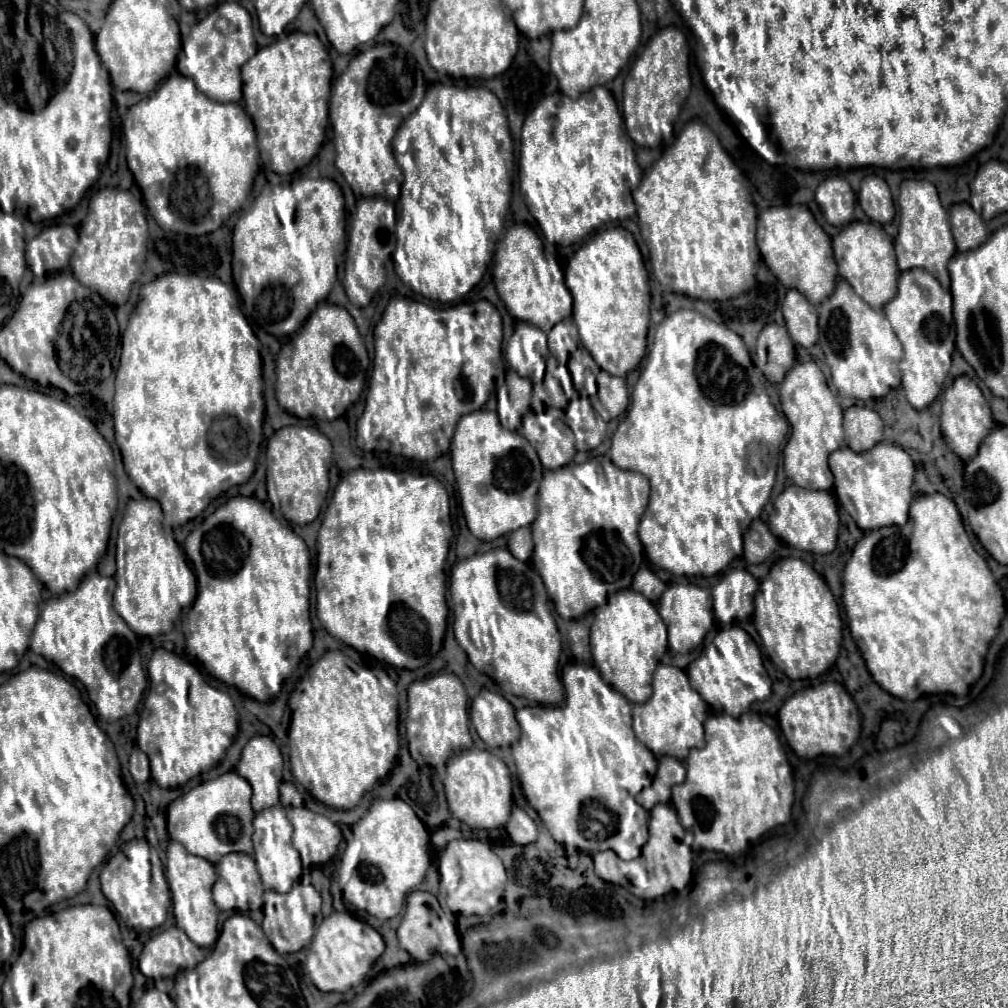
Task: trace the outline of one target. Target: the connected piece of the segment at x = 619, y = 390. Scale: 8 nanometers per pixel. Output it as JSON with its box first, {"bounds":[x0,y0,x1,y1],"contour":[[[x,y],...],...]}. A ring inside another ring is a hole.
{"bounds":[597,372,629,418],"contour":[[[607,372],[597,374],[597,388],[599,388],[599,400],[607,408],[607,412],[617,418],[627,410],[629,394],[625,388],[625,380],[611,376]]]}

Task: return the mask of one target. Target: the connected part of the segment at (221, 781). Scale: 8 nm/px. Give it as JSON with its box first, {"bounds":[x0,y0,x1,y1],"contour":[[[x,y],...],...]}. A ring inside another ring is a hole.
{"bounds":[167,772,253,864],"contour":[[[227,772],[173,800],[167,810],[167,832],[171,840],[181,842],[191,854],[217,864],[231,852],[253,854],[253,816],[249,782],[235,772]]]}

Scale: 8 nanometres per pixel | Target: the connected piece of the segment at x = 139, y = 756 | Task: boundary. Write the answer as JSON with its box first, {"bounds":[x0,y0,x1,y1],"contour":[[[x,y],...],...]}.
{"bounds":[129,748,149,782],"contour":[[[135,748],[129,756],[129,770],[131,770],[135,782],[149,780],[149,758],[139,748]]]}

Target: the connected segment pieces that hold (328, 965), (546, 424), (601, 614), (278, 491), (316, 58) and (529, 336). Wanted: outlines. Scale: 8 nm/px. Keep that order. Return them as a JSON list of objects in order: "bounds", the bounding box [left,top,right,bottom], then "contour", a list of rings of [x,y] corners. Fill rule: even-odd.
[{"bounds":[307,911,385,992],"contour":[[[334,911],[321,922],[309,946],[307,970],[311,982],[321,992],[347,992],[365,978],[365,974],[371,970],[373,962],[383,954],[383,950],[385,942],[375,928],[348,911]]]},{"bounds":[516,396,575,470],"contour":[[[532,396],[530,400],[530,410],[525,414],[525,418],[522,418],[520,426],[516,430],[518,434],[523,434],[531,445],[535,448],[539,458],[541,458],[541,464],[549,470],[559,470],[563,468],[565,464],[569,464],[575,456],[575,436],[571,432],[571,428],[564,422],[565,409],[548,407],[544,411],[535,412],[531,406]]]},{"bounds":[591,590,667,702],"contour":[[[621,590],[609,596],[607,604],[595,612],[595,620],[591,626],[591,654],[595,668],[601,672],[601,676],[619,690],[629,702],[645,702],[651,696],[651,678],[653,672],[661,660],[661,656],[667,650],[667,628],[657,612],[657,608],[639,592],[635,590]]]},{"bounds":[266,426,331,524],"contour":[[[287,426],[277,430],[266,448],[266,488],[272,508],[293,524],[313,522],[327,498],[331,457],[331,442],[315,426]]]},{"bounds":[241,31,331,174],"contour":[[[299,31],[287,33],[283,39],[279,38],[273,44],[261,48],[251,60],[241,66],[245,110],[253,118],[260,158],[266,168],[277,174],[293,174],[295,170],[307,166],[317,154],[325,138],[331,76],[331,58],[321,40],[315,34],[303,34]]]},{"bounds":[505,322,547,383],"contour":[[[517,322],[513,336],[505,346],[505,358],[510,369],[519,376],[531,378],[533,383],[542,382],[545,375],[547,334],[529,322]]]}]

